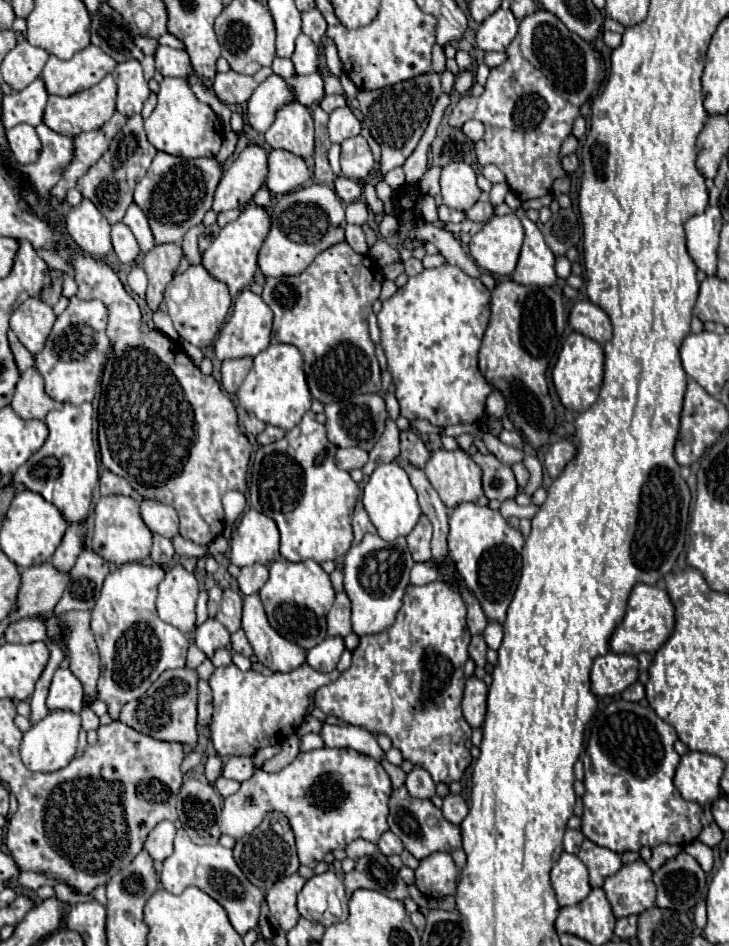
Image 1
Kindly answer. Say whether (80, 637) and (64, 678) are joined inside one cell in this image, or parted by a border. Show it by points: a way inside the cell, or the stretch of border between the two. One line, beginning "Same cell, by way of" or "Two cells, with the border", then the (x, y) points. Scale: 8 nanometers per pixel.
Two cells, with the border (69, 668), (73, 671), (73, 674), (75, 674), (75, 676), (77, 676), (77, 678), (81, 680), (81, 684), (83, 684), (84, 707)

